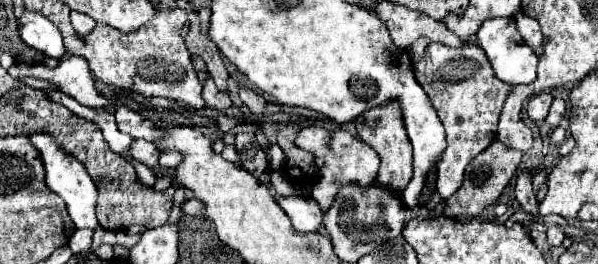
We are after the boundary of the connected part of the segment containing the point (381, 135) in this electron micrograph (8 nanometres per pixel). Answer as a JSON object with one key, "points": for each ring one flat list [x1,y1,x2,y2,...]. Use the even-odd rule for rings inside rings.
{"points":[[388,104,386,108,374,108,374,110,364,112,356,120,356,130,358,130,358,138,370,144,370,148,374,148,382,160,382,170,378,172,376,184,380,188,390,188,396,196,402,196,404,188,408,186,412,178,412,148,406,136,406,128,402,128,398,104]]}

